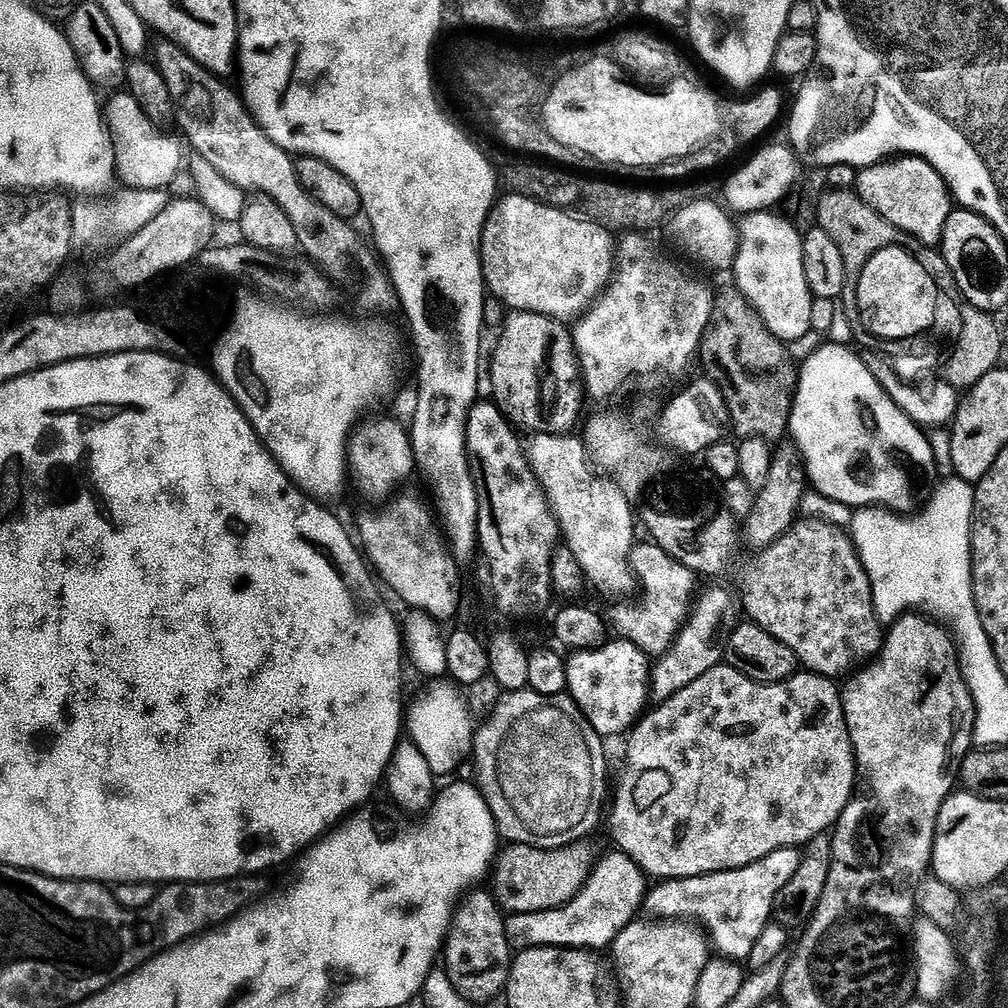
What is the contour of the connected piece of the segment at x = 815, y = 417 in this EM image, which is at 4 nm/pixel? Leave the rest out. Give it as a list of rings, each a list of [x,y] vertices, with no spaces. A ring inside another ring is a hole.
[[[824,344],[814,349],[798,368],[788,431],[804,459],[802,468],[807,483],[811,487],[813,484],[817,493],[853,510],[884,508],[895,512],[904,504],[904,496],[908,496],[908,464],[904,464],[908,452],[900,444],[892,444],[900,436],[896,424],[900,424],[903,411],[888,404],[888,412],[884,412],[884,404],[876,404],[876,396],[886,395],[886,390],[876,392],[878,384],[867,363],[850,349],[840,344]],[[888,424],[892,424],[892,432],[884,436]]]

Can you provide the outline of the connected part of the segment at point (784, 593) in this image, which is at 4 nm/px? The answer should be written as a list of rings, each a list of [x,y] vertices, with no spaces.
[[[808,518],[805,524],[794,523],[783,536],[756,557],[756,565],[744,588],[744,604],[752,615],[749,616],[751,623],[759,625],[790,646],[797,661],[807,671],[829,678],[843,677],[857,666],[871,661],[880,651],[885,633],[882,628],[880,632],[881,617],[872,605],[872,584],[856,555],[855,545],[845,531],[828,527],[816,518]]]

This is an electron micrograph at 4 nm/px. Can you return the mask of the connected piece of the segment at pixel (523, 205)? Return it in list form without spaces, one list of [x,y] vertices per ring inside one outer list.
[[[515,195],[505,200],[503,197],[493,208],[480,239],[480,261],[484,267],[487,291],[491,295],[493,292],[505,304],[505,309],[559,317],[560,308],[566,307],[572,300],[572,287],[582,283],[587,276],[594,275],[604,263],[609,263],[612,252],[609,229],[571,211],[540,204],[530,196]]]

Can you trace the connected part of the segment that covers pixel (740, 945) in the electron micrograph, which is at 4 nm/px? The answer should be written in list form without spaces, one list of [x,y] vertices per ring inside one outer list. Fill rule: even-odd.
[[[783,848],[741,868],[694,878],[665,880],[647,893],[646,912],[648,910],[650,915],[657,916],[655,919],[660,922],[697,920],[704,924],[703,931],[711,947],[715,951],[717,948],[721,957],[733,962],[747,961],[748,955],[754,950],[754,942],[758,942],[762,930],[773,919],[776,895],[782,886],[786,886],[786,882],[790,882],[794,870],[798,870],[801,855],[800,848]]]

